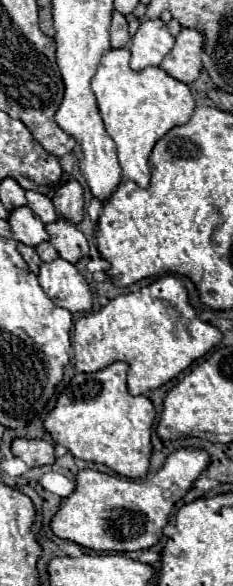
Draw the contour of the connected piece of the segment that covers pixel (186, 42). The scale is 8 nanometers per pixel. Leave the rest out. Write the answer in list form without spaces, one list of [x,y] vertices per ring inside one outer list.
[[[182,28],[160,68],[184,84],[194,82],[202,70],[202,44],[204,36],[196,28]]]

